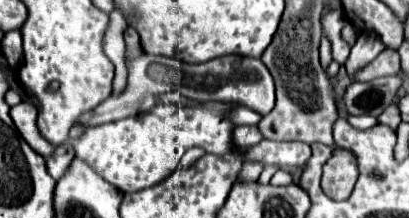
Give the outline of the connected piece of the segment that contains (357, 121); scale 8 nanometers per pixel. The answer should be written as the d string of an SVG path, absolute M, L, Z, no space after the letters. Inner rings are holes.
M356 115L356 117L348 117L350 125L356 127L356 129L368 129L368 127L374 127L378 123L378 119L374 117L368 117L368 115Z

